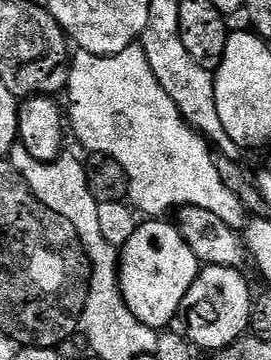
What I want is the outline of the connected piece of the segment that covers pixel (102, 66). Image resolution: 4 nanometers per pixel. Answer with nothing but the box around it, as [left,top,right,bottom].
[67,45,246,229]

